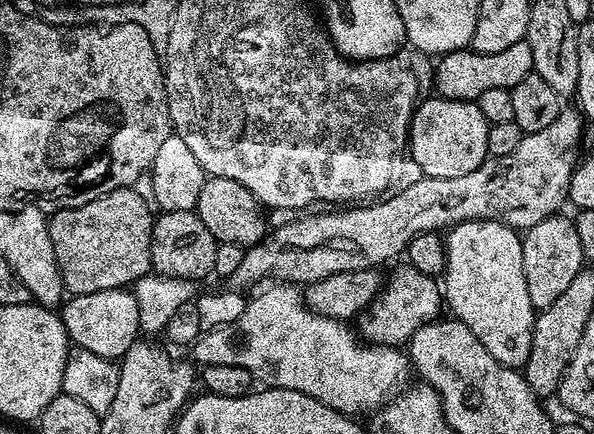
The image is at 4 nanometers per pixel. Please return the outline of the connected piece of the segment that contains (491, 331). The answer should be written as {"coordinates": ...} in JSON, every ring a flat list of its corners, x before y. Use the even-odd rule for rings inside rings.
{"coordinates":[[460,221,444,234,445,271,443,274,443,301,456,320,462,321,508,369,520,370,531,352,535,310,531,295,527,295,527,275,523,275,522,234,501,221]]}

